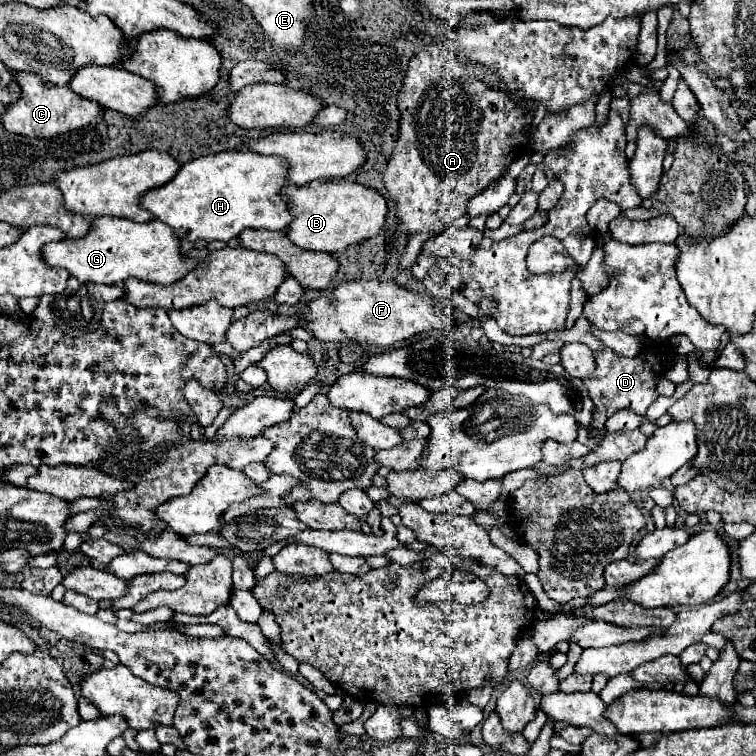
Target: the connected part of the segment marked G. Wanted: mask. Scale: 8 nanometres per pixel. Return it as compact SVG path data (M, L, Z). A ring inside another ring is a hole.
M97 217L93 229L85 239L67 239L57 243L47 243L43 247L43 257L51 267L63 267L81 283L107 283L117 285L129 277L137 277L149 283L169 285L179 281L185 273L197 267L197 261L181 253L181 241L169 225L161 221L133 223L129 219Z

